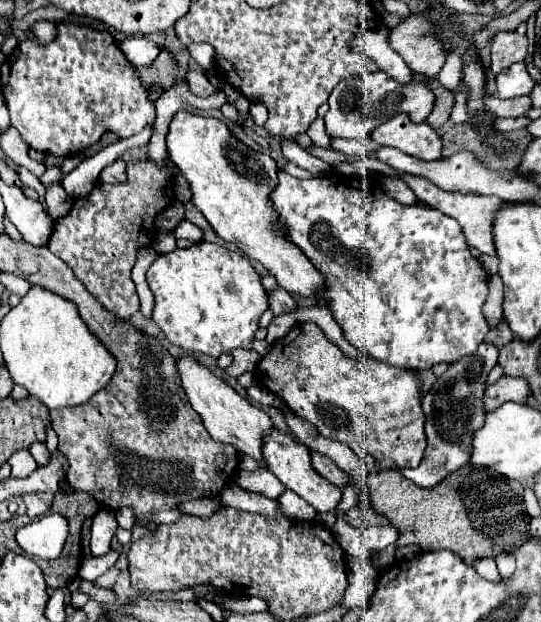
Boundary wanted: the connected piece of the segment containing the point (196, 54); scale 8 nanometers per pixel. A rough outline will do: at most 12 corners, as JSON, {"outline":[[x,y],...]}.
{"outline":[[190,43],[192,59],[206,71],[214,69],[214,49]]}

